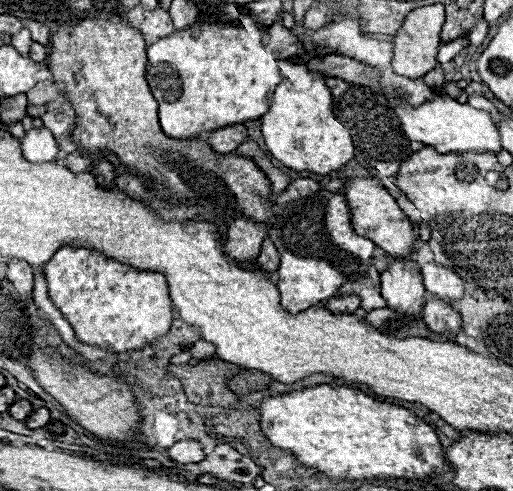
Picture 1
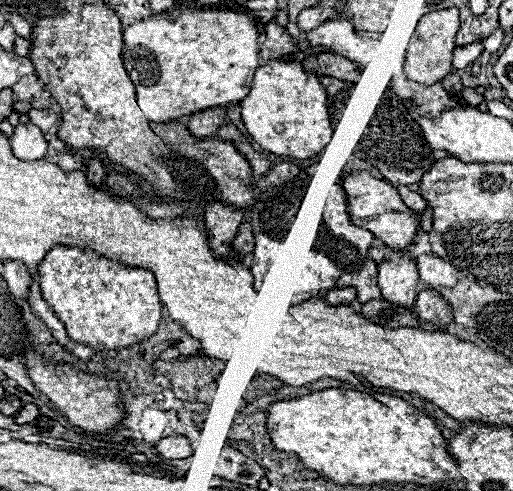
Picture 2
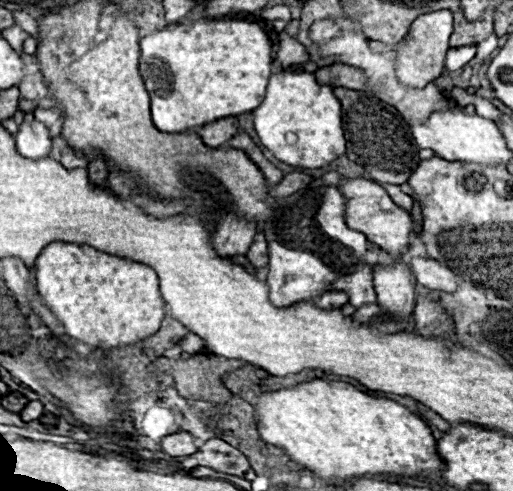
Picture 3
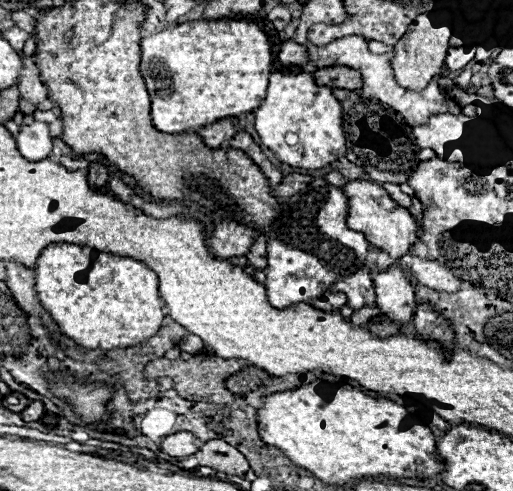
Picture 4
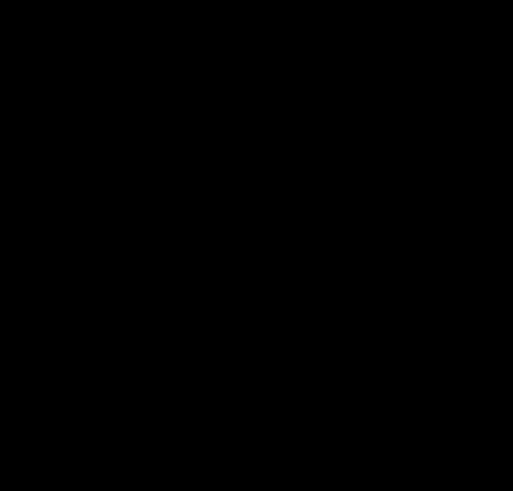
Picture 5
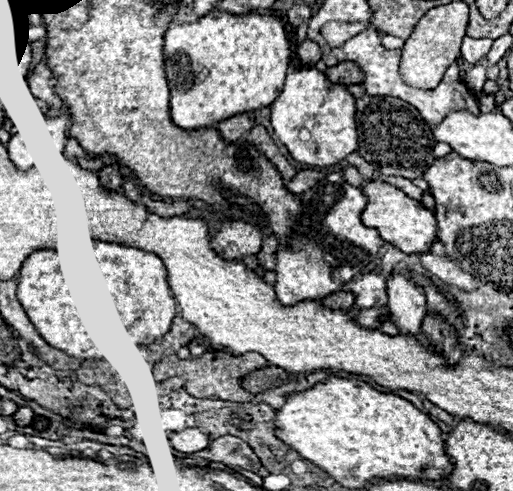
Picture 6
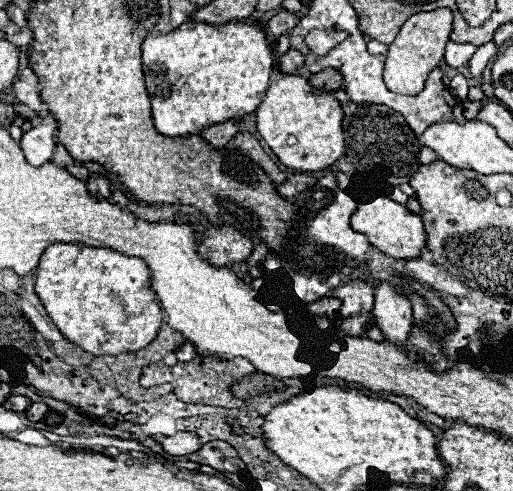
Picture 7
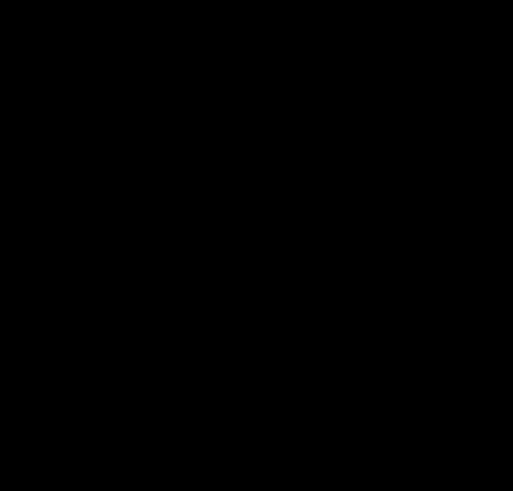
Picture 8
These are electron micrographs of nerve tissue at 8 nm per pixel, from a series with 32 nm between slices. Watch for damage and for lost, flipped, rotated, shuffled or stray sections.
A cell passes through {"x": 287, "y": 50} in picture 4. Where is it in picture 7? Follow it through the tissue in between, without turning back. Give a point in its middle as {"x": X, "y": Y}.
{"x": 294, "y": 60}

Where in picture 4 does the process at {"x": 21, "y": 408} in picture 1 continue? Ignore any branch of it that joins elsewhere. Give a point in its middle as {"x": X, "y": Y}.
{"x": 16, "y": 402}

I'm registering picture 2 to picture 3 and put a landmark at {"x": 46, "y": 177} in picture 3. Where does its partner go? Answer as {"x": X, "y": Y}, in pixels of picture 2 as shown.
{"x": 45, "y": 181}

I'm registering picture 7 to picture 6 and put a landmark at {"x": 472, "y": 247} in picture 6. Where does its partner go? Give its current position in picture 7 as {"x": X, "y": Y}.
{"x": 459, "y": 252}

